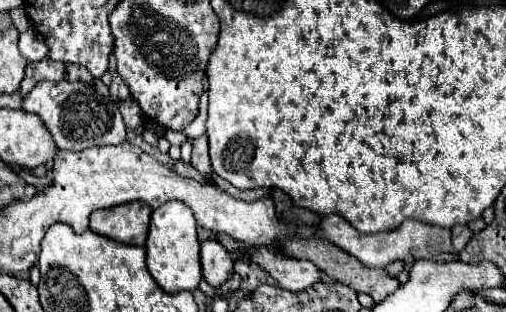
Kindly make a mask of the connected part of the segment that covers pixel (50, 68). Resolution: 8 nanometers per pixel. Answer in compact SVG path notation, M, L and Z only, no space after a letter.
M50 58L46 60L40 60L40 62L30 62L26 66L26 72L24 72L24 80L20 84L20 96L24 98L38 82L42 80L52 80L52 82L58 82L64 78L64 64L62 62L54 62Z

